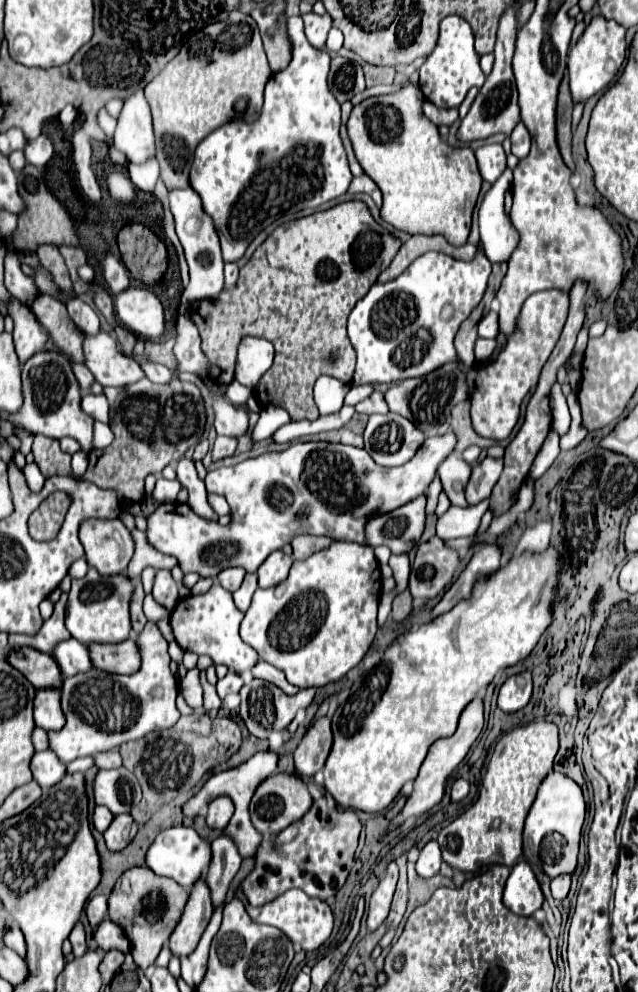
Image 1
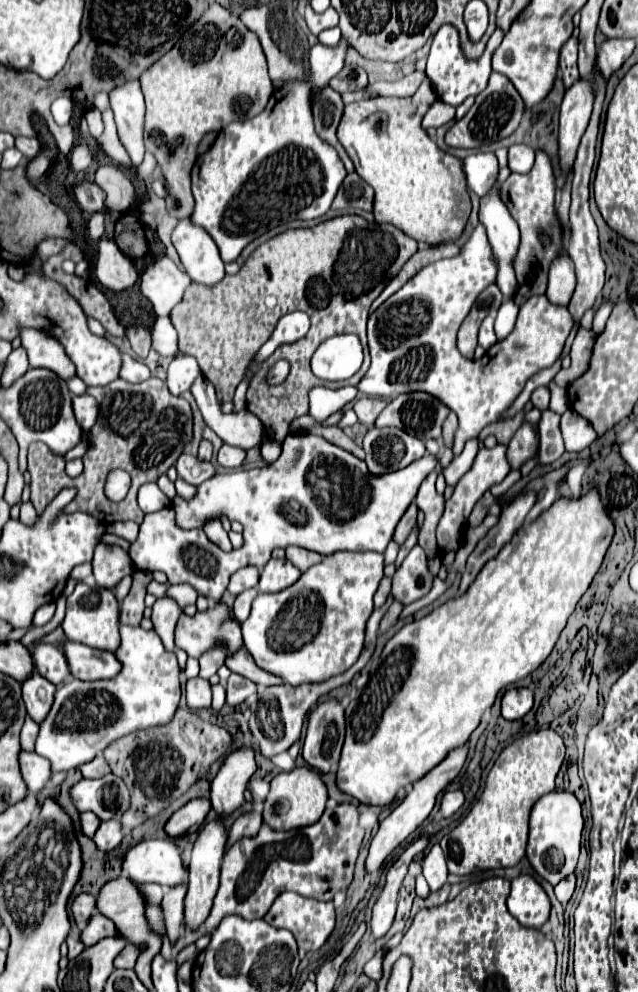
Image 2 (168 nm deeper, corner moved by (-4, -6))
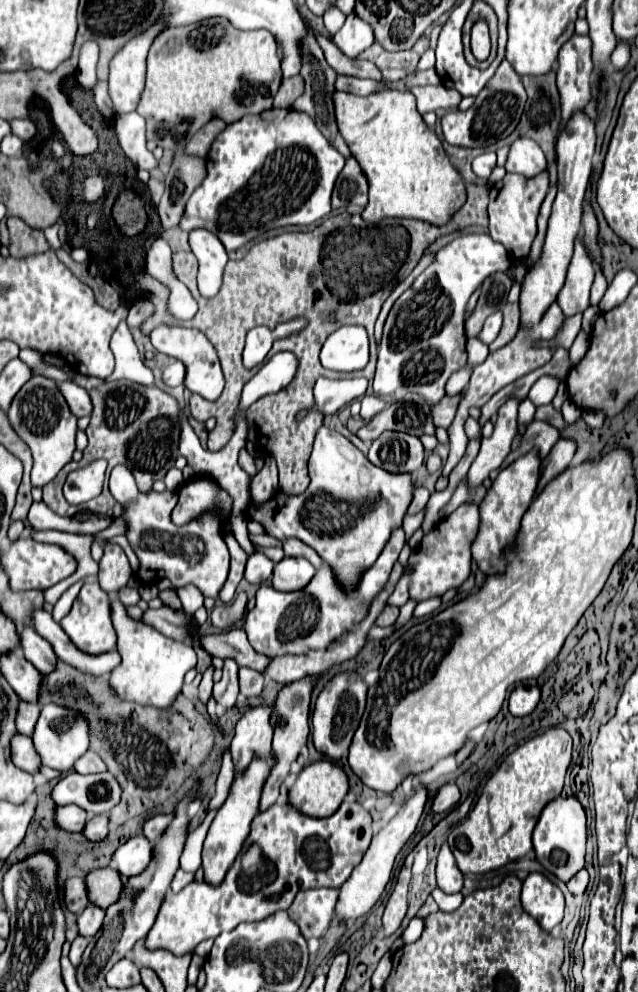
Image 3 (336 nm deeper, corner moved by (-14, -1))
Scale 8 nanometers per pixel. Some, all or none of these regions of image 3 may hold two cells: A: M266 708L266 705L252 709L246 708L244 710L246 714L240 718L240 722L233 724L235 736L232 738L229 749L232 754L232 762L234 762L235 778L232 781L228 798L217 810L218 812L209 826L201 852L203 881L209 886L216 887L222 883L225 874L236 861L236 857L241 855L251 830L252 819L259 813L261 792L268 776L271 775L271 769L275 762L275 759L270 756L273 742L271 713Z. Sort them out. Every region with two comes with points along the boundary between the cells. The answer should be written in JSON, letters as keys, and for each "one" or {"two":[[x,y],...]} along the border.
{"A":{"two":[[269,756],[266,758],[255,758],[244,771],[235,774]]}}

